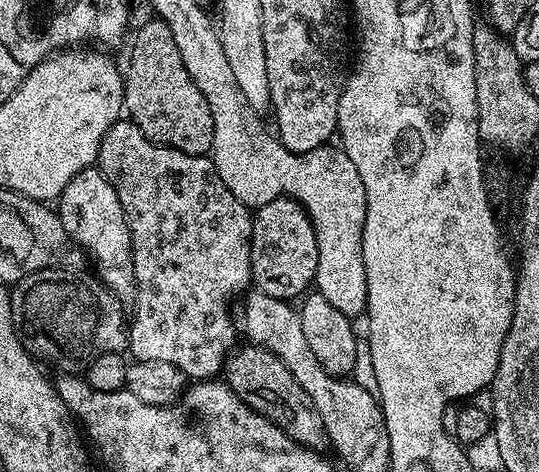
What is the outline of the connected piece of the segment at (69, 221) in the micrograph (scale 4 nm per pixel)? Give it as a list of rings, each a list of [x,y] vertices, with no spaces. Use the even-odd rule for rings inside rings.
[[[97,167],[86,168],[58,197],[56,211],[64,230],[68,230],[70,239],[82,249],[83,253],[94,263],[93,271],[97,279],[109,292],[113,292],[119,300],[130,302],[134,299],[134,251],[130,241],[130,227],[124,214],[124,206],[120,206],[120,198],[116,190],[104,178]]]

